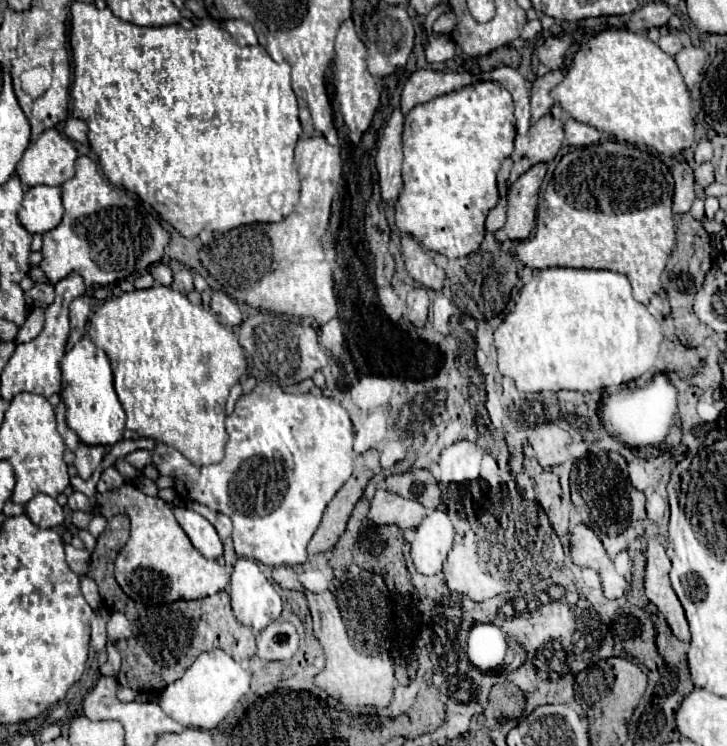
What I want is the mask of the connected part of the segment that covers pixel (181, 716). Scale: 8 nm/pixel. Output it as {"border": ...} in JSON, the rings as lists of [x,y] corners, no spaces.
{"border":[[[215,648],[209,652],[201,652],[197,660],[187,668],[187,672],[163,690],[159,706],[163,708],[163,712],[167,712],[167,716],[183,726],[213,730],[249,690],[249,682],[251,674],[223,650]]]}

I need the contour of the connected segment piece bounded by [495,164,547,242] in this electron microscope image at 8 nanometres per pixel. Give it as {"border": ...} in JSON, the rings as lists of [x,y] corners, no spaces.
{"border":[[[545,164],[531,166],[507,192],[507,222],[495,232],[495,240],[525,240],[535,226],[537,192],[541,188]]]}

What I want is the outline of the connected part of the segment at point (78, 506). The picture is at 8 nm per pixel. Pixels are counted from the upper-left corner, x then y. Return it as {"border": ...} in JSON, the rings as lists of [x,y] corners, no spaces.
{"border":[[[73,492],[73,494],[69,496],[67,506],[69,506],[73,512],[75,512],[75,510],[91,510],[91,508],[93,508],[93,500],[87,498],[83,492]]]}

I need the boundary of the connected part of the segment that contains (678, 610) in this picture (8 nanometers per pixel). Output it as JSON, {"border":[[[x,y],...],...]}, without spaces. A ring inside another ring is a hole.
{"border":[[[655,538],[649,540],[649,548],[645,550],[645,560],[647,560],[647,570],[645,570],[645,594],[647,594],[647,598],[665,616],[673,634],[679,640],[689,642],[691,634],[689,634],[683,606],[681,606],[681,602],[679,602],[675,590],[671,588],[671,582],[669,582],[671,560],[665,554],[665,548],[661,546],[659,540],[655,540]]]}

